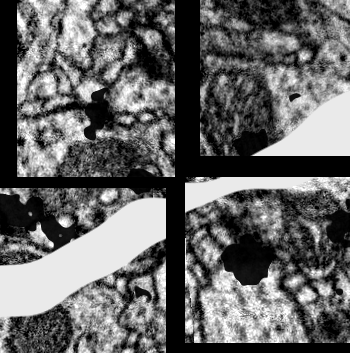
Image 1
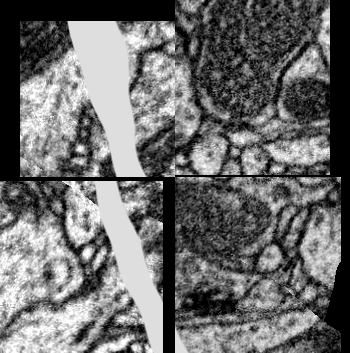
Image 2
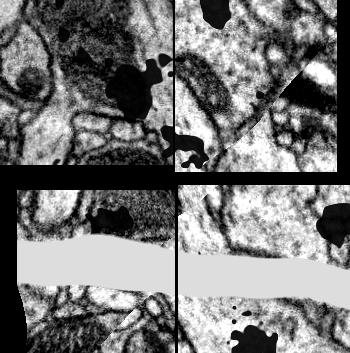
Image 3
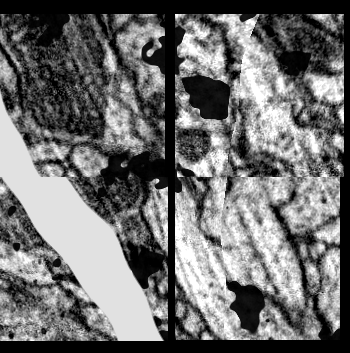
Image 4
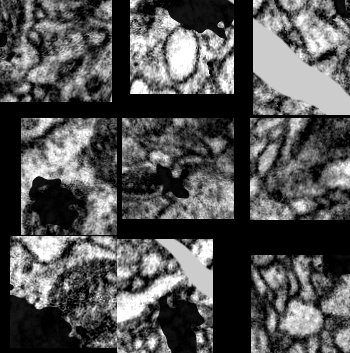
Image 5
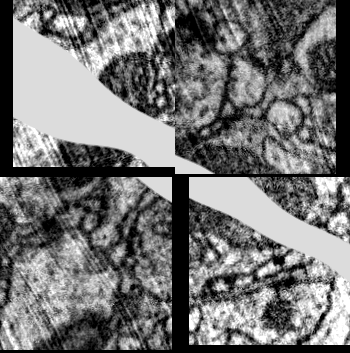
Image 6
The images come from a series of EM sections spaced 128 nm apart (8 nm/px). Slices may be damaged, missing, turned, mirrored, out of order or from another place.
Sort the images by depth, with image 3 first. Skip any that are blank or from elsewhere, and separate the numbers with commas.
3, 4, 2, 6, 1, 5

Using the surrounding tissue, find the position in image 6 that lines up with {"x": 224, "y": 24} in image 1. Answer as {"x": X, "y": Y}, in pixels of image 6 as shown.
{"x": 137, "y": 8}

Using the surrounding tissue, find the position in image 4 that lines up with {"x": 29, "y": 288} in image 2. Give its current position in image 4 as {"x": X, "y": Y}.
{"x": 235, "y": 270}

